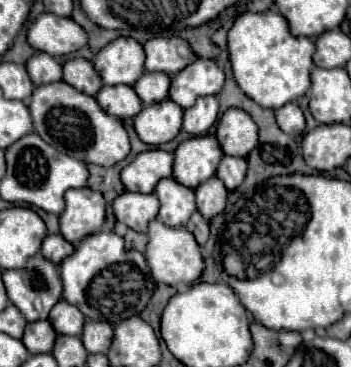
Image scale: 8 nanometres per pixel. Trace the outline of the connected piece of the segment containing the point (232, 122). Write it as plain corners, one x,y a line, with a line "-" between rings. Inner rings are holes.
230,108
218,122
216,138
224,154
246,158
258,142
258,126
252,122
252,116
246,110

